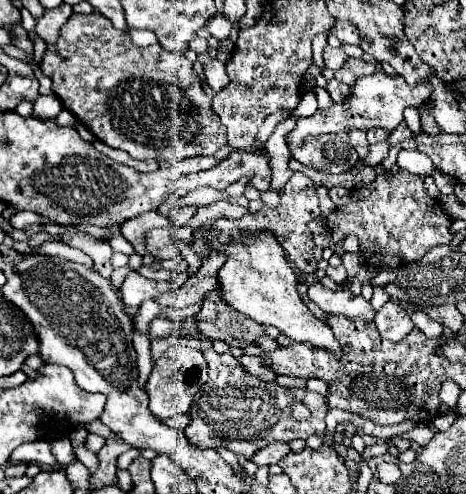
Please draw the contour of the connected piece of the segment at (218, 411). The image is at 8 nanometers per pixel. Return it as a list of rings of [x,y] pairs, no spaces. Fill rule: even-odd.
[[[212,348],[204,350],[204,358],[208,362],[208,382],[198,390],[192,408],[190,408],[190,426],[186,428],[186,436],[194,446],[200,448],[228,448],[234,454],[244,454],[252,458],[260,448],[272,442],[290,442],[294,438],[308,438],[312,434],[326,434],[326,398],[310,392],[308,388],[284,388],[276,382],[262,382],[248,374],[238,358],[224,352],[218,354]],[[294,402],[306,404],[310,410],[308,420],[294,420],[290,406]]]

